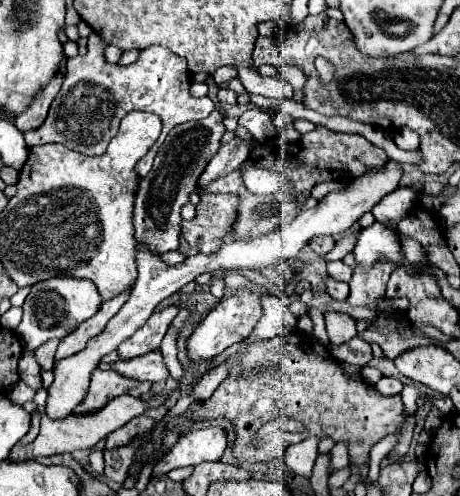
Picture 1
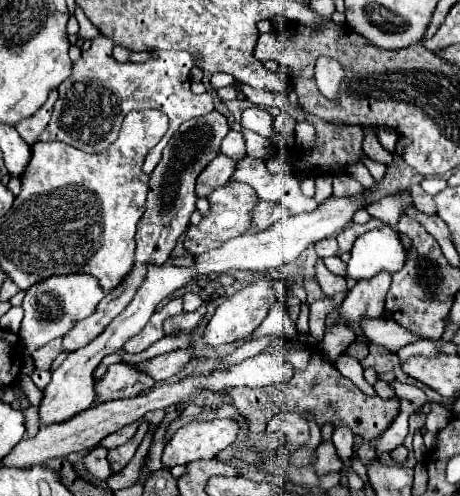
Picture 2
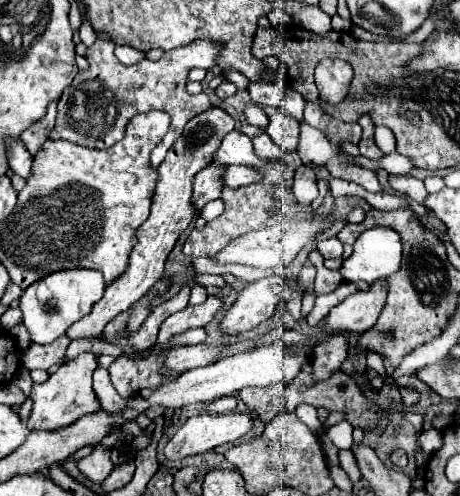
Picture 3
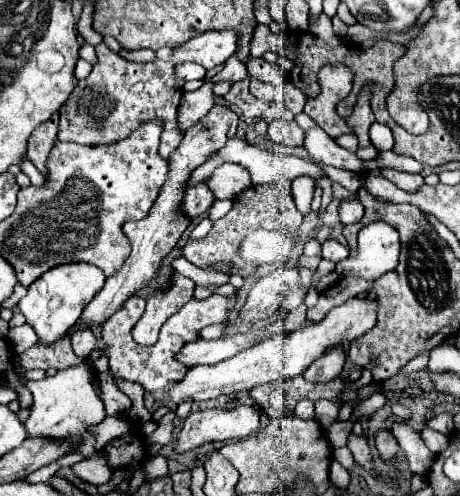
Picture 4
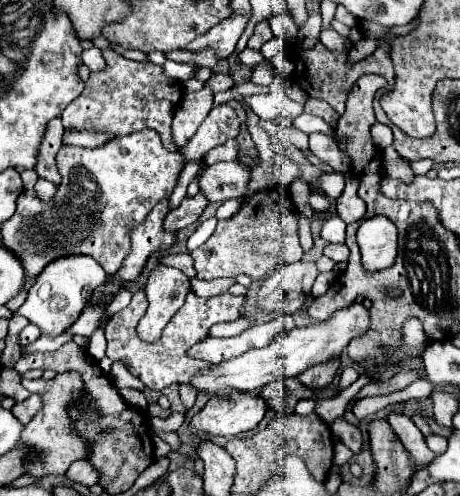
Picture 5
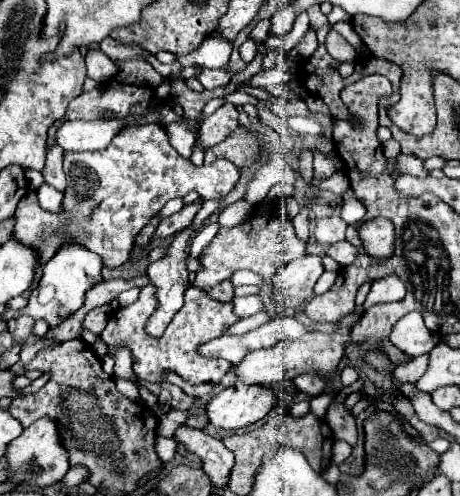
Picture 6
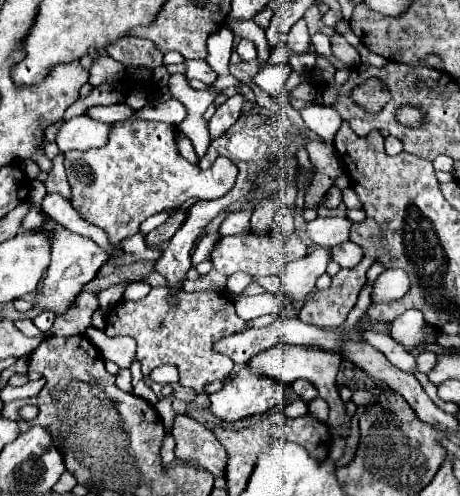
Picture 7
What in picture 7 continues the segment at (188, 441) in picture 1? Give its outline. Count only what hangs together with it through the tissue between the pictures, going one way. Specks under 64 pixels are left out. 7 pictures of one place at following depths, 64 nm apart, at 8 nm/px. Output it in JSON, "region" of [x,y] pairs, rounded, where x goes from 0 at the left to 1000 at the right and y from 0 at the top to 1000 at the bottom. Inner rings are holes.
{"region":[[[522,742],[517,758],[500,766],[500,774],[457,794],[457,827],[483,851],[522,851],[530,843],[583,831],[609,806],[613,806],[613,778],[600,774],[600,766],[574,766],[574,758],[539,758],[539,742]]]}

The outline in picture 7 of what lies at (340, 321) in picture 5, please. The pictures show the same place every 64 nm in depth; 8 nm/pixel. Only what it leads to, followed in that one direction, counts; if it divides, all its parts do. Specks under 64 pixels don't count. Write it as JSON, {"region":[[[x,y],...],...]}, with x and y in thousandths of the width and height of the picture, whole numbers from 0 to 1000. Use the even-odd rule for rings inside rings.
{"region":[[[600,694],[596,702],[583,702],[548,718],[539,738],[548,754],[596,762],[609,774],[635,774],[635,766],[648,766],[648,762],[665,762],[678,774],[687,774],[687,786],[696,790],[696,798],[713,810],[722,827],[722,839],[713,839],[713,859],[726,863],[735,879],[757,883],[761,879],[761,839],[752,835],[748,810],[739,806],[739,794],[730,782],[730,754],[735,754],[739,730],[743,730],[743,718],[739,710],[726,710],[726,706],[704,706],[691,698],[657,698],[657,694]]]}

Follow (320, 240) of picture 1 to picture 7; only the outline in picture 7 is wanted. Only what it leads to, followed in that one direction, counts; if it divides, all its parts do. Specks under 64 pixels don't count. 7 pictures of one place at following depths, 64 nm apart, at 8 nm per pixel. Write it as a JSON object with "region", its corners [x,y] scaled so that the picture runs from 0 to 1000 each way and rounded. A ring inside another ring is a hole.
{"region":[[[748,488],[748,492],[735,492],[730,500],[717,504],[722,512],[722,524],[735,528],[743,540],[765,540],[783,528],[783,516],[787,516],[787,500],[774,496],[770,488]]]}

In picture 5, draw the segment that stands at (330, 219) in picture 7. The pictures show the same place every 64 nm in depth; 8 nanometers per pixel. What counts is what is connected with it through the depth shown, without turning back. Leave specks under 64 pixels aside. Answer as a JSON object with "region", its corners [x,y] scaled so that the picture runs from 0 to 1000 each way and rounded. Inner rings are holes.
{"region":[[[730,435],[730,440],[704,448],[696,476],[709,488],[748,488],[748,460],[752,460],[752,452]]]}

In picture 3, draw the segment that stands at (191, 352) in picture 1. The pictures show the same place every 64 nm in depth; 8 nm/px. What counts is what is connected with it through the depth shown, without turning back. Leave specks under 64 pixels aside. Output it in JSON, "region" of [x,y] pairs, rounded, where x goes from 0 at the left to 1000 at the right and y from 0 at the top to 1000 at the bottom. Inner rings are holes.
{"region":[[[604,556],[557,565],[539,573],[491,621],[487,641],[478,645],[478,661],[500,677],[539,669],[591,637],[604,601],[626,605],[630,597],[643,597],[643,589]]]}

